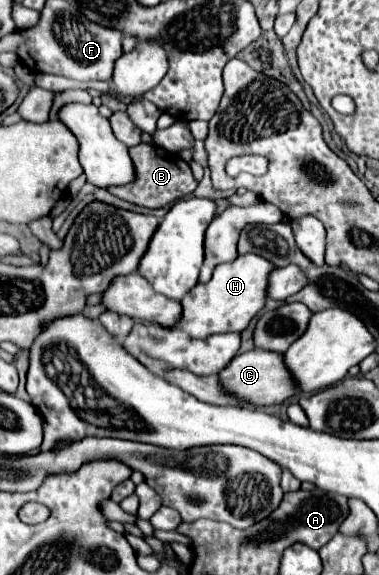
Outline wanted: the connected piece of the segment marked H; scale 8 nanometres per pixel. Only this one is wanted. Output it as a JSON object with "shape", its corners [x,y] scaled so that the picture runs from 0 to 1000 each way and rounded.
{"shape":[[[668,440],[631,443],[609,457],[583,457],[567,464],[557,489],[520,492],[483,520],[478,537],[483,548],[472,562],[462,562],[451,572],[483,576],[504,590],[546,590],[567,579],[636,579],[657,558],[678,548],[678,541],[699,530],[699,499],[704,499],[704,478],[720,468],[720,461]]]}

